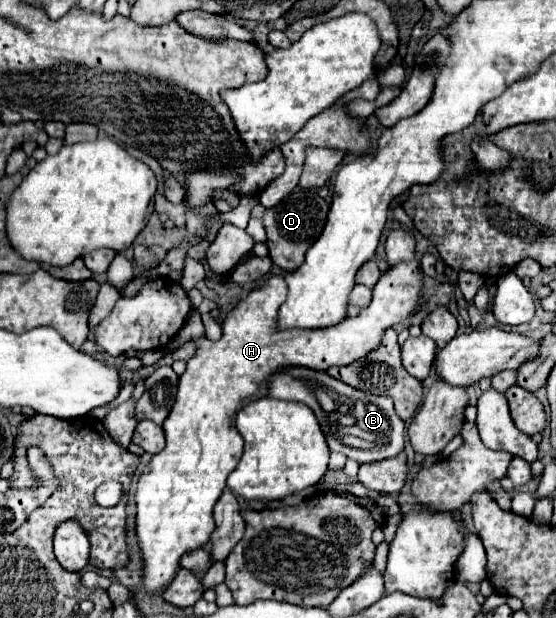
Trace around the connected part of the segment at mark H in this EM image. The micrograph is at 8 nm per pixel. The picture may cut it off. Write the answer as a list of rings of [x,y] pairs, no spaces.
[[[413,248],[413,260],[390,262],[390,269],[387,274],[379,278],[379,282],[373,288],[371,304],[357,318],[345,318],[341,324],[329,328],[317,328],[317,330],[303,330],[303,328],[277,330],[275,328],[277,310],[287,296],[287,284],[281,274],[269,274],[265,276],[261,288],[253,290],[243,302],[239,302],[239,306],[233,312],[227,314],[223,322],[221,340],[217,342],[211,342],[207,338],[195,340],[197,354],[187,362],[187,370],[179,378],[175,404],[167,420],[163,422],[167,446],[161,452],[157,452],[151,458],[151,462],[145,466],[135,492],[135,504],[137,504],[135,534],[143,558],[141,584],[145,592],[153,594],[159,588],[169,586],[179,570],[181,556],[209,542],[215,530],[213,506],[219,500],[225,488],[225,480],[235,470],[243,452],[243,438],[235,430],[235,414],[247,402],[267,396],[267,378],[271,376],[271,372],[277,372],[277,368],[283,366],[307,366],[313,370],[327,370],[329,366],[351,364],[353,360],[363,358],[365,354],[375,350],[381,342],[383,332],[395,326],[397,322],[403,322],[415,310],[419,290],[423,284],[419,274],[419,262],[415,258],[415,248]]]

